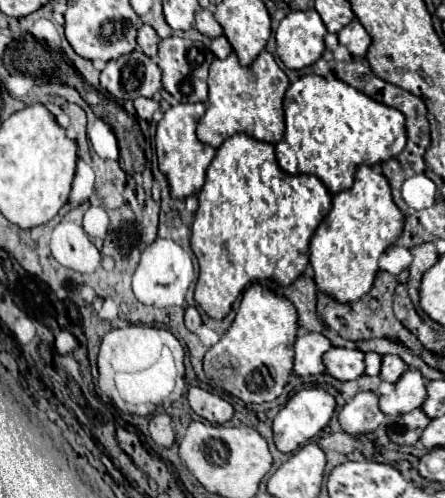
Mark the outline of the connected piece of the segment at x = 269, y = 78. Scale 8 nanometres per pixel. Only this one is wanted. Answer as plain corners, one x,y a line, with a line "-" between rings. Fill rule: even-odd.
262,51
256,61
248,67
238,63
238,57
232,53
226,59
214,59
210,65
208,77
208,109
204,117
198,121
196,135
202,143
210,147
220,147
220,143
234,133
246,133
256,141
264,141
276,145
284,137
284,111
282,99
290,81
286,73
278,67
274,57
268,51

